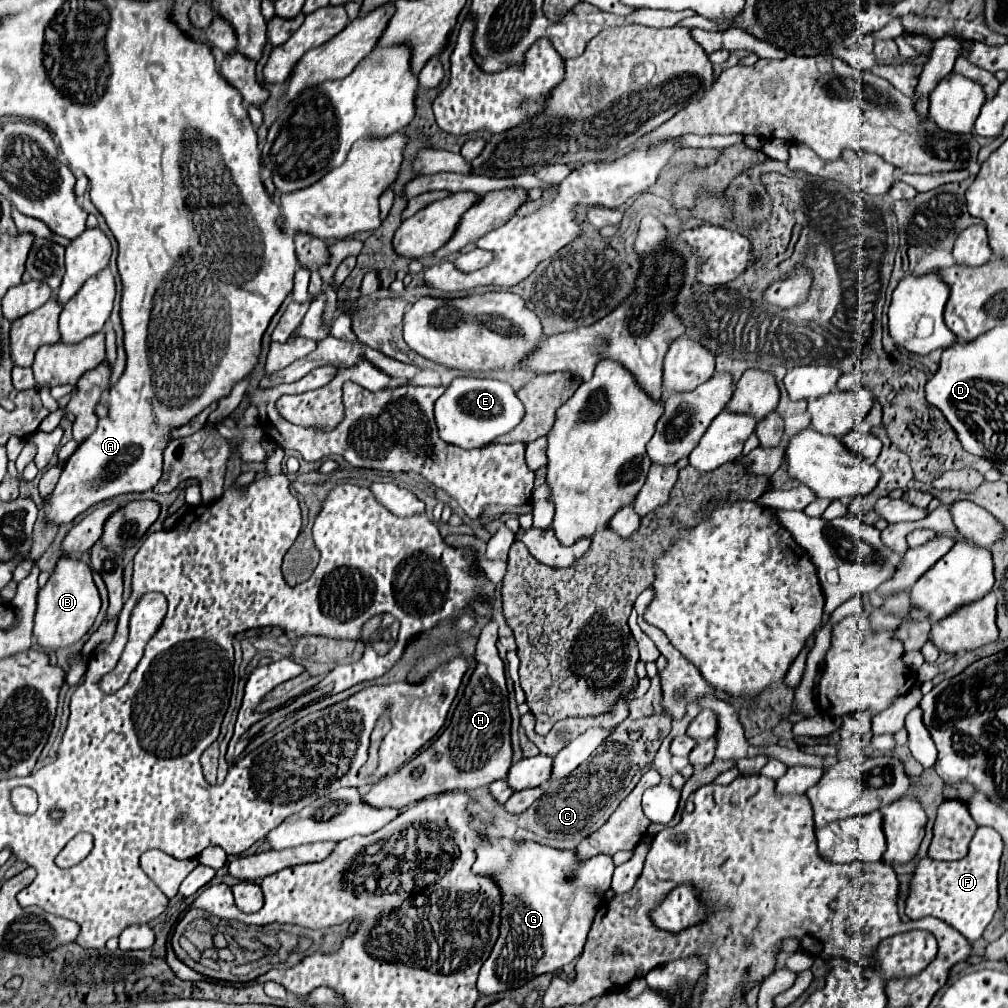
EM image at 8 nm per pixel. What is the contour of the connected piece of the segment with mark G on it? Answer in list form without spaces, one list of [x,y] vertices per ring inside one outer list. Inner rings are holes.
[[[507,838],[483,840],[477,848],[475,874],[477,872],[489,874],[491,878],[497,880],[503,892],[503,912],[501,912],[501,930],[499,930],[495,948],[479,972],[479,980],[477,980],[479,994],[489,996],[489,994],[507,992],[507,990],[525,986],[535,976],[555,972],[567,966],[569,962],[573,962],[583,950],[583,944],[589,932],[589,922],[593,920],[593,914],[597,912],[597,906],[601,904],[601,898],[597,898],[595,892],[609,890],[613,868],[615,868],[613,858],[605,854],[595,856],[577,868],[573,850],[555,850],[535,842],[525,842],[521,846],[515,846]],[[571,870],[577,870],[577,876],[573,882],[567,882],[565,874]]]

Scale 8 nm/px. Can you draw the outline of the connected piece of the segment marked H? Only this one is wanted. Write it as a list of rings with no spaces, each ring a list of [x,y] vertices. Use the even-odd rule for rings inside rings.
[[[477,598],[473,602],[473,612],[487,618],[487,624],[481,630],[477,642],[477,670],[471,676],[471,682],[461,698],[449,728],[415,760],[407,762],[395,774],[381,778],[365,796],[365,804],[373,808],[403,808],[411,802],[419,802],[431,794],[441,794],[449,790],[475,790],[487,786],[495,780],[507,778],[507,772],[513,762],[511,748],[511,714],[507,702],[505,686],[505,666],[497,652],[497,622],[493,620],[491,602]]]

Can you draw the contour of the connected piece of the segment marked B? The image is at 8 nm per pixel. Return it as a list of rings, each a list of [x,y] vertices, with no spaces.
[[[69,556],[59,558],[55,572],[37,594],[37,612],[33,622],[33,636],[37,646],[57,650],[75,644],[93,626],[99,608],[101,608],[101,598],[91,578],[91,568],[83,560],[73,560]]]

